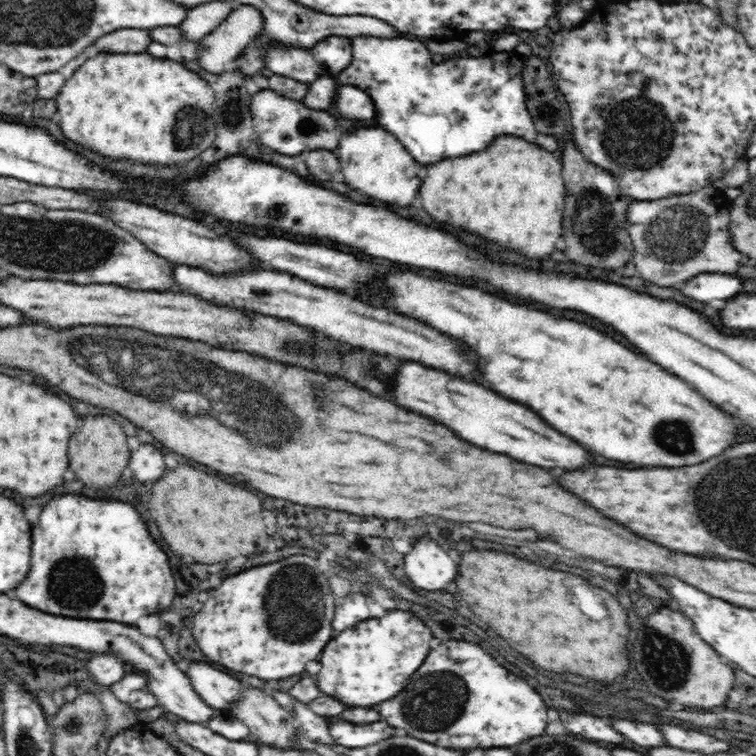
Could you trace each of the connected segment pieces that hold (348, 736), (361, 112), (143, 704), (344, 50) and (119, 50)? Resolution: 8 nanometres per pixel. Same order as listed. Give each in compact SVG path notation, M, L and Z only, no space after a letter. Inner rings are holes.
M338 722L330 726L330 734L336 740L336 745L346 748L366 748L382 740L386 724L384 722L372 722L354 726L350 722Z
M340 84L335 96L335 105L336 112L340 116L355 121L370 120L375 115L375 108L369 94L356 86Z
M128 672L118 682L111 684L109 689L120 702L135 709L145 710L157 705L157 698L149 689L147 678L139 672Z
M334 36L334 38L326 38L322 42L318 42L313 47L308 48L314 55L318 64L330 72L330 74L338 74L344 70L344 66L350 64L352 60L352 44L351 38L344 36Z
M120 29L109 32L93 42L94 50L114 54L144 53L152 42L146 30L149 29Z

